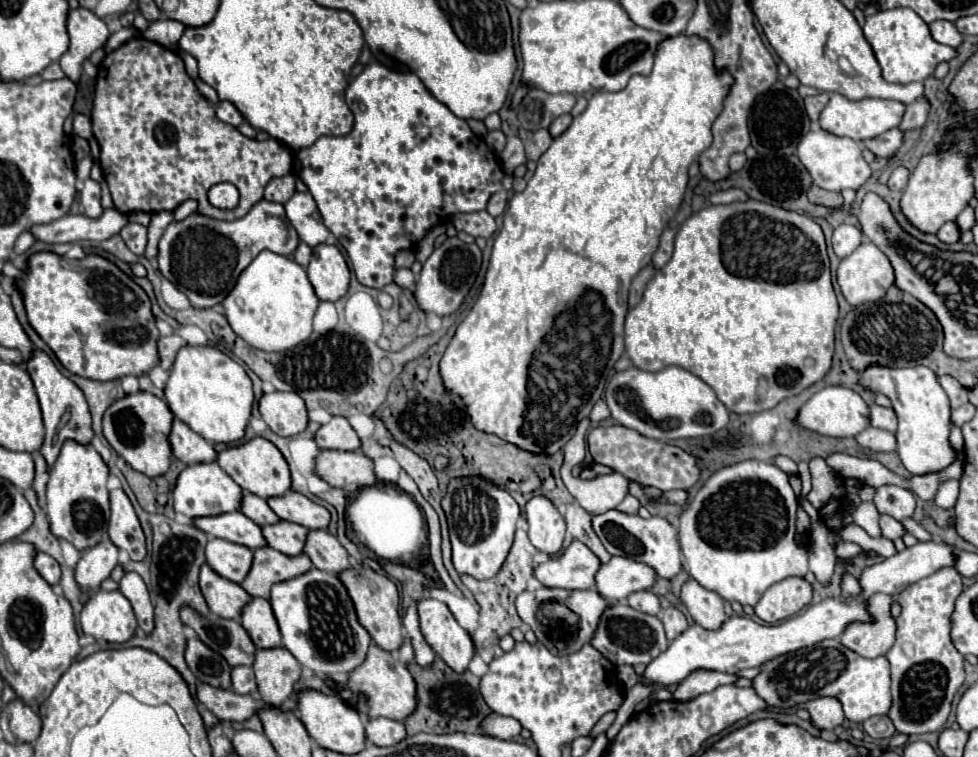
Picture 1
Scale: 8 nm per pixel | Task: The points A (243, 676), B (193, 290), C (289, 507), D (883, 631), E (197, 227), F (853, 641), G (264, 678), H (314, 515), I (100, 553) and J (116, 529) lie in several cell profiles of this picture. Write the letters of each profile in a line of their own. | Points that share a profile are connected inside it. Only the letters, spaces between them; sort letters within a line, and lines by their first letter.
A
B E
C H
D F
G
I
J

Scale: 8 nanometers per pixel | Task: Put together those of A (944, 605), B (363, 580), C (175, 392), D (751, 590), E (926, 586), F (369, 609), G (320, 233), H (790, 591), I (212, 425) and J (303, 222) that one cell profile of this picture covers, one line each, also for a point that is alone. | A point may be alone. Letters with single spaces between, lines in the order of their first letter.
A E
B F
C I
D
G J
H

